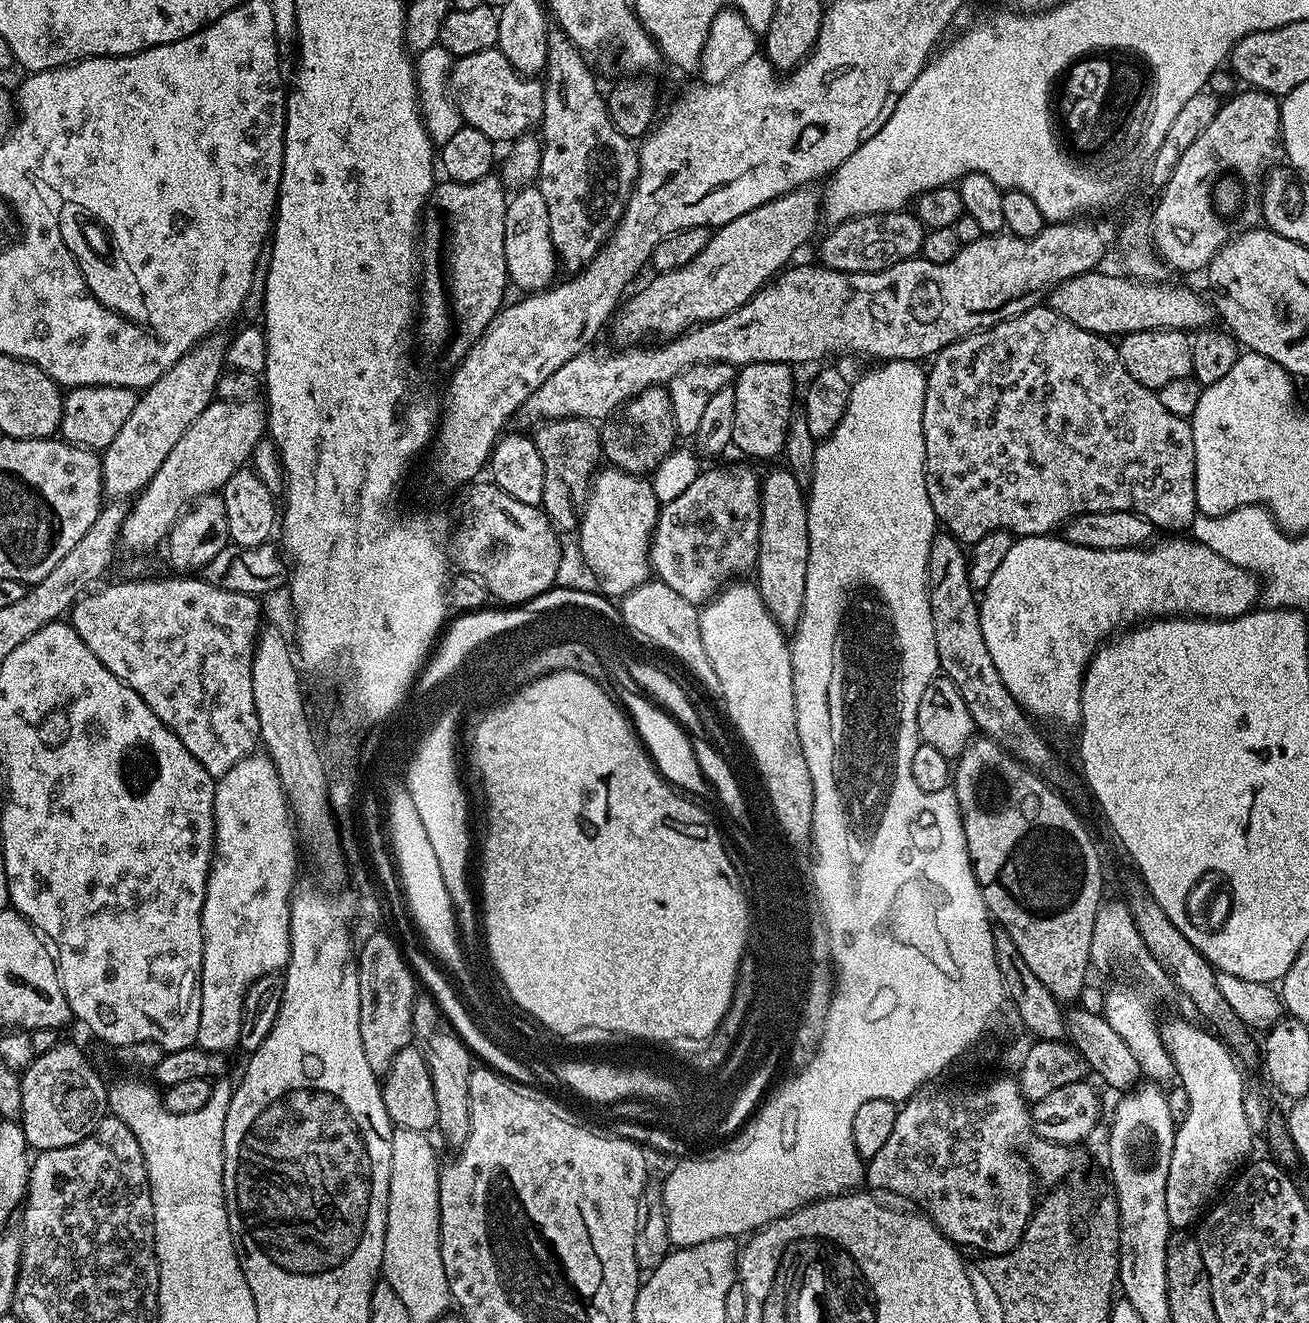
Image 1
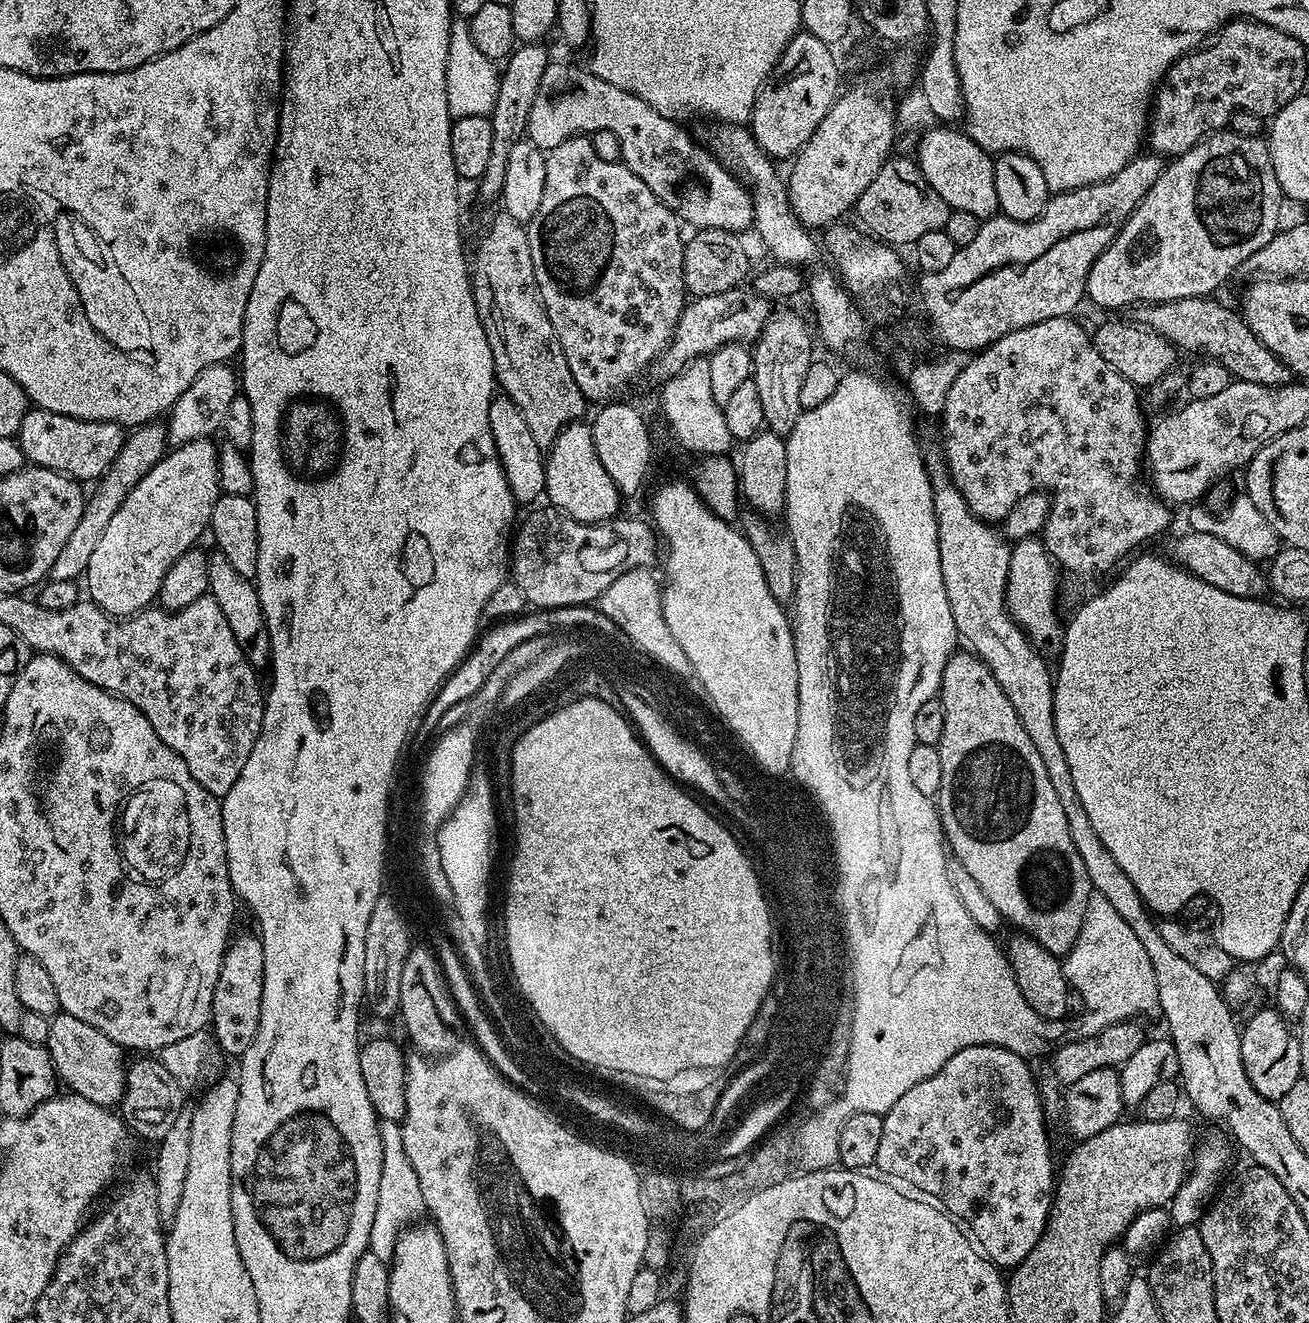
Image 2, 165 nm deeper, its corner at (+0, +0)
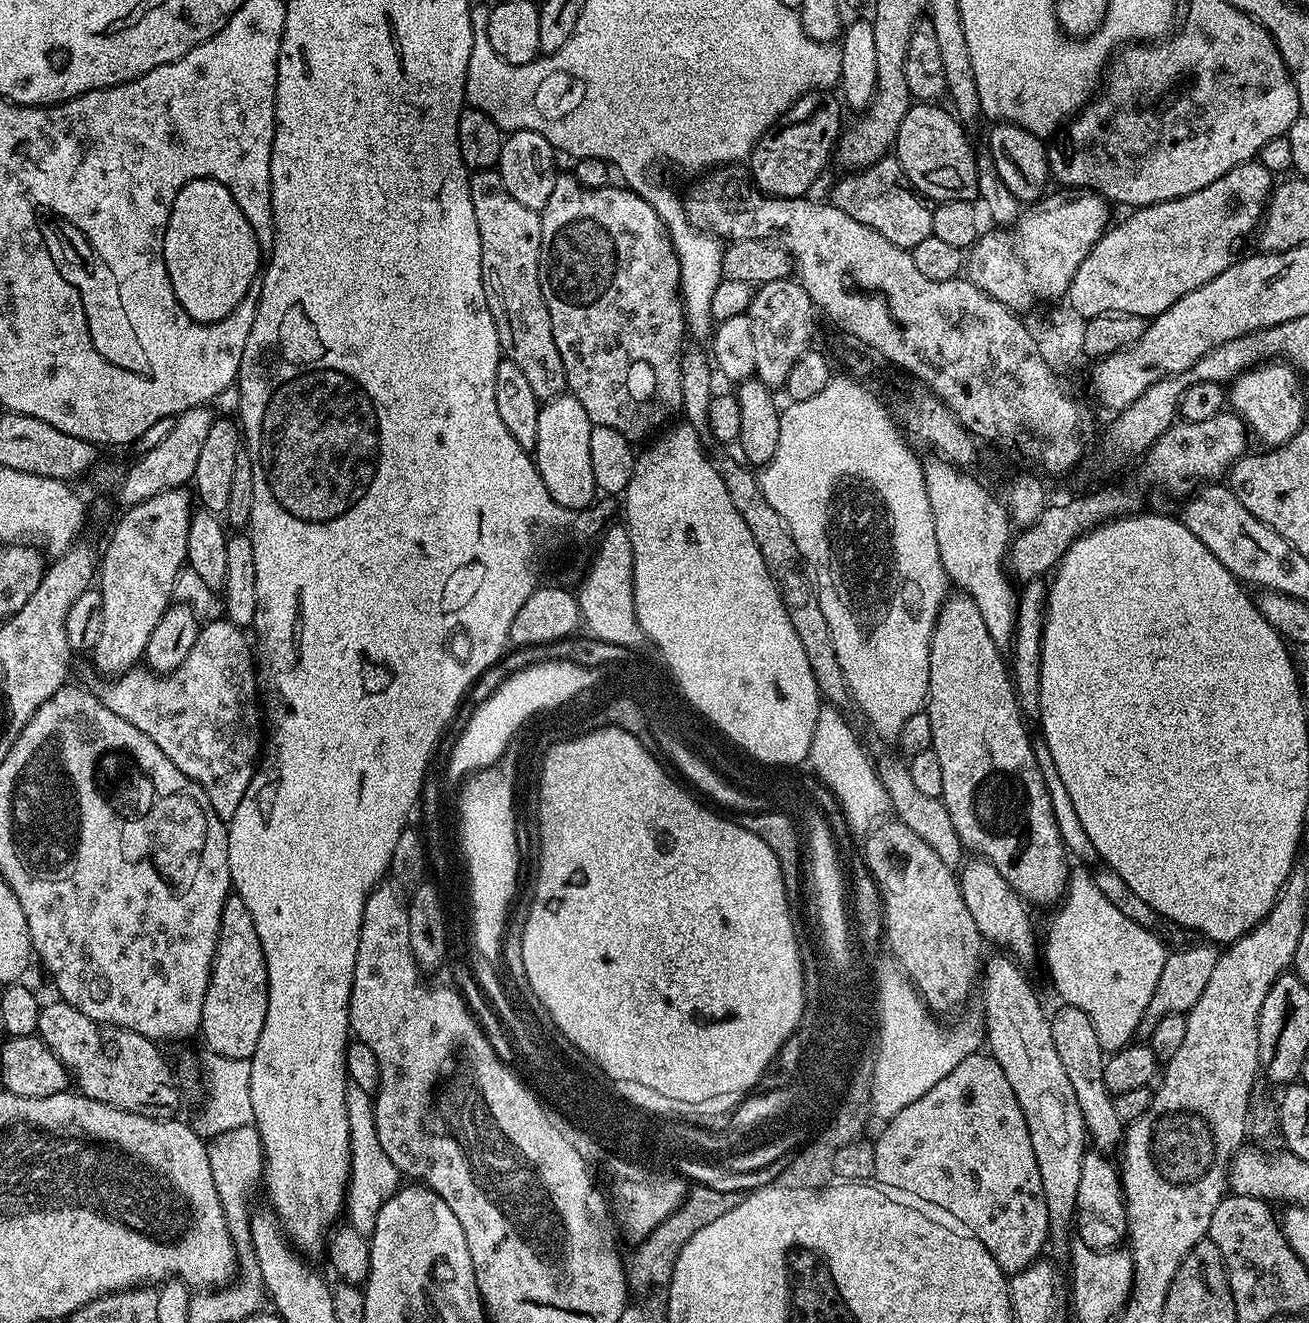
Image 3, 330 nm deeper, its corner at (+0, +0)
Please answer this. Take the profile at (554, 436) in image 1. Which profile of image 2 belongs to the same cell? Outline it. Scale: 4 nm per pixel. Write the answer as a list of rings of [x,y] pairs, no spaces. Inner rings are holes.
[[[532,308],[532,312],[528,312],[528,316],[484,316],[480,319],[485,332],[488,334],[490,342],[490,350],[492,351],[492,361],[494,362],[494,370],[496,371],[496,384],[501,388],[503,395],[509,396],[518,406],[518,410],[522,410],[522,418],[526,418],[526,426],[530,426],[530,434],[534,434],[534,442],[538,442],[541,450],[551,449],[552,444],[556,441],[556,435],[568,424],[579,421],[580,416],[586,407],[586,401],[582,390],[578,390],[578,382],[574,382],[574,374],[570,374],[570,366],[566,362],[566,354],[562,350],[562,346],[558,342],[558,338],[554,334],[554,326],[550,326],[550,318],[546,314],[544,308]]]

